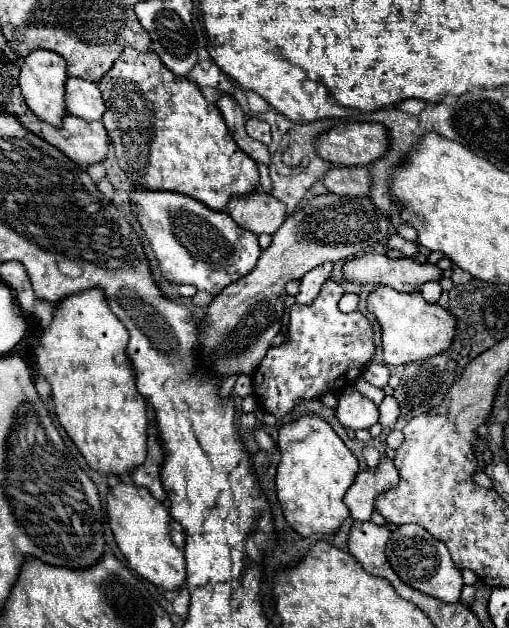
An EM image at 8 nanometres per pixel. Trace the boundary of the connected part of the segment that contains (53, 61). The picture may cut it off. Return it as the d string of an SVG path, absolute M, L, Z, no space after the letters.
M37 49L33 53L29 53L21 65L21 77L19 77L19 85L25 97L25 103L29 105L29 109L41 117L43 121L59 127L63 125L63 117L67 115L65 109L65 81L67 81L67 73L65 73L65 59L61 55L55 55L53 51L43 51Z

